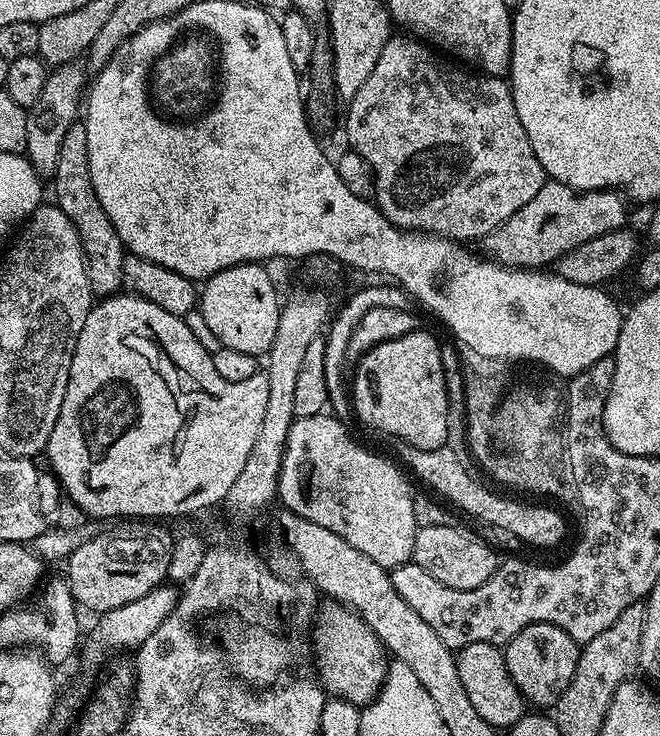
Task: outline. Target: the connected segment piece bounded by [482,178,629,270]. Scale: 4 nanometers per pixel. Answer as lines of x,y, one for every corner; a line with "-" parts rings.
545,179
542,190
538,190
522,210
510,214
502,226
483,236
483,255
508,268
540,270
555,265
556,260
574,250
574,246
582,246
582,242
590,242
590,238
598,238
598,234
625,227
629,223
627,206
625,197
616,190
579,192
557,180

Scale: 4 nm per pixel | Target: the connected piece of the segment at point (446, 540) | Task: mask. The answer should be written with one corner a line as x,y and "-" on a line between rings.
451,523
417,527
412,560
418,566
422,566
426,574
431,574
435,580
442,582
442,586
450,586
454,590
474,590
496,572
496,552
486,541
454,527

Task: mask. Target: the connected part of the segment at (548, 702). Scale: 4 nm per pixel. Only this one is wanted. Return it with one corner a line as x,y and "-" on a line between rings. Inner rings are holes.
531,624
514,634
502,651
506,670
510,670
510,678
514,678
514,686
518,686
525,701
537,709
548,710
562,698
566,686
570,686
580,661
580,649
581,645
566,630
553,624

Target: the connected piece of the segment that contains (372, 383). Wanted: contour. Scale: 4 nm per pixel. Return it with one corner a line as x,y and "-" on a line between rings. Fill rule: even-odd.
417,330
374,346
354,365
350,376
351,407
364,424
385,432
401,444
422,450
445,447
448,440
445,353
428,332

